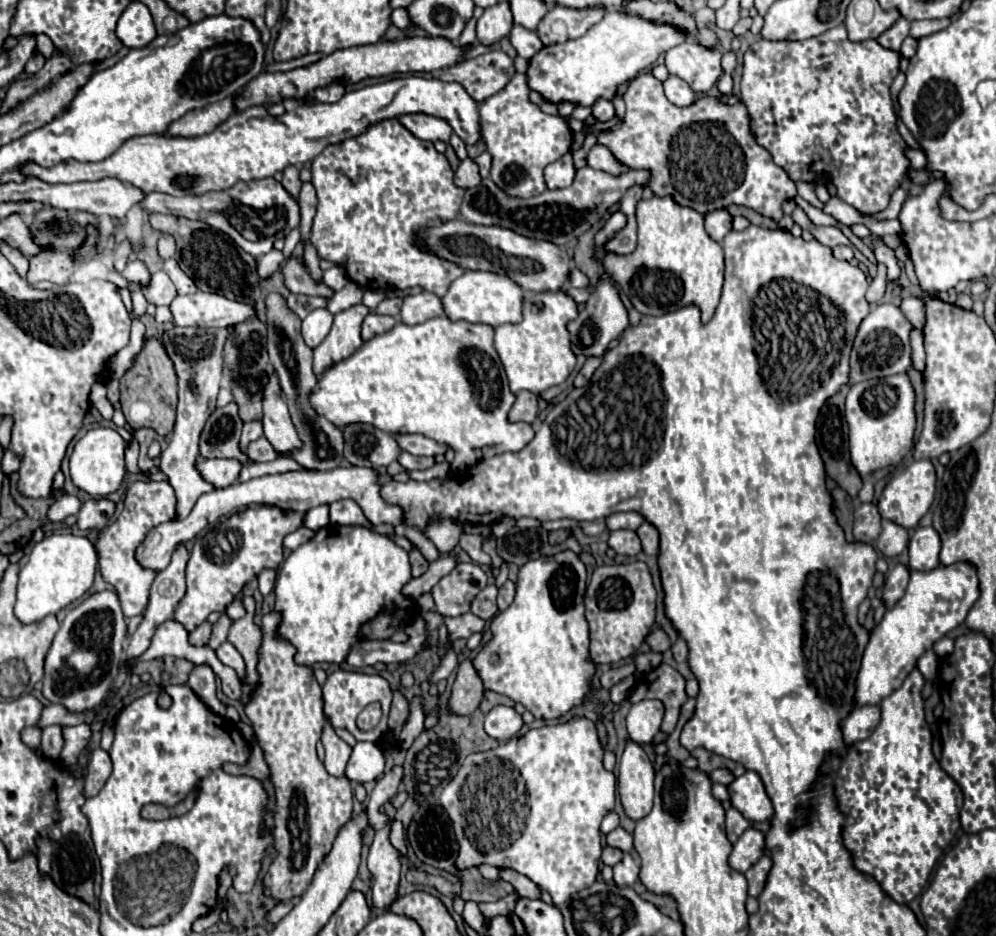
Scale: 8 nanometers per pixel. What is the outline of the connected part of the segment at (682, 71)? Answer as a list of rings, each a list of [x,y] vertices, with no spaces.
[[[688,40],[666,52],[666,68],[670,74],[680,76],[696,94],[706,94],[724,72],[722,52]]]

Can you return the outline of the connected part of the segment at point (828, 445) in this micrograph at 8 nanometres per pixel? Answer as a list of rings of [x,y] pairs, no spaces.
[[[844,384],[840,388],[838,394],[834,394],[832,398],[826,400],[826,404],[822,406],[820,410],[820,416],[816,420],[816,444],[818,444],[818,450],[820,450],[820,456],[826,464],[826,474],[838,482],[838,486],[842,486],[852,498],[856,498],[858,490],[862,488],[862,478],[856,474],[852,462],[850,462],[850,456],[848,456],[848,426],[846,426],[846,420],[844,420],[844,398],[848,394],[850,386]]]

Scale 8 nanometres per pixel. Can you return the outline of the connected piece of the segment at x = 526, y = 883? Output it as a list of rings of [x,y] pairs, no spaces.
[[[504,868],[504,870],[500,870],[500,878],[510,882],[518,890],[518,896],[522,896],[522,898],[530,898],[530,900],[540,900],[542,898],[540,888],[530,878],[526,878],[522,874],[516,874],[516,870]]]

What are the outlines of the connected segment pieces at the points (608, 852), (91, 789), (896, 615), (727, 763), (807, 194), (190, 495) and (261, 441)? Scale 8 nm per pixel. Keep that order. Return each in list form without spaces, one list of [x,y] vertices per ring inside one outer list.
[[[606,846],[604,852],[602,852],[602,862],[604,862],[606,866],[614,866],[614,864],[618,864],[620,858],[622,858],[622,850],[618,850],[618,848],[610,848],[610,846]]]
[[[102,748],[92,750],[90,762],[88,762],[86,772],[84,772],[84,792],[82,794],[86,798],[96,796],[110,774],[112,774],[112,762],[110,762],[108,752],[104,752]]]
[[[956,562],[950,566],[936,566],[930,572],[912,572],[914,576],[910,576],[906,594],[892,606],[886,610],[884,618],[880,620],[880,624],[872,630],[870,634],[870,642],[864,650],[862,656],[862,668],[860,674],[856,678],[856,706],[864,706],[864,704],[880,704],[888,694],[892,694],[892,690],[896,690],[896,686],[900,686],[900,682],[904,682],[904,678],[916,668],[918,658],[932,650],[934,644],[946,636],[948,632],[952,632],[956,626],[960,626],[968,614],[968,610],[972,608],[972,604],[980,598],[980,580],[976,576],[976,566],[970,562]]]
[[[696,748],[696,750],[692,750],[690,754],[696,756],[696,760],[698,760],[698,770],[702,770],[702,772],[712,772],[712,770],[716,770],[716,768],[726,768],[726,770],[730,770],[734,776],[740,776],[742,772],[746,772],[746,768],[744,768],[742,764],[738,764],[738,762],[734,762],[734,760],[728,760],[728,758],[722,758],[722,756],[718,756],[718,754],[712,754],[712,752],[704,750],[704,748]]]
[[[796,182],[796,190],[798,190],[798,194],[806,200],[806,202],[810,202],[812,206],[816,206],[816,208],[822,208],[824,204],[816,198],[816,194],[814,194],[814,184],[812,182]]]
[[[172,326],[162,334],[162,344],[168,354],[168,358],[174,364],[176,376],[178,376],[178,416],[176,424],[170,436],[170,444],[164,450],[164,464],[160,464],[160,470],[168,476],[170,486],[176,492],[176,520],[182,520],[190,514],[196,500],[214,490],[210,482],[206,482],[196,468],[198,458],[198,438],[200,432],[210,418],[210,414],[216,408],[216,398],[220,390],[222,380],[222,352],[228,336],[234,332],[234,326],[226,328],[198,328],[198,326]]]
[[[260,436],[260,438],[254,440],[254,442],[250,442],[246,454],[248,454],[248,458],[250,458],[252,462],[268,462],[268,460],[276,460],[276,458],[282,456],[282,454],[268,442],[268,438],[264,438],[264,436]]]

